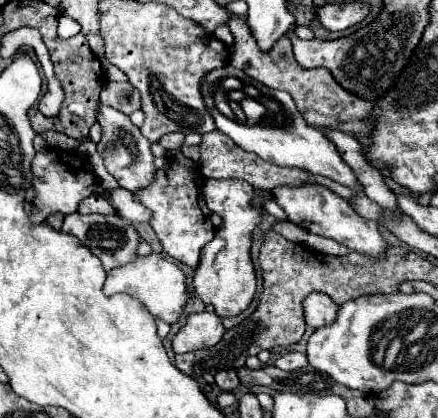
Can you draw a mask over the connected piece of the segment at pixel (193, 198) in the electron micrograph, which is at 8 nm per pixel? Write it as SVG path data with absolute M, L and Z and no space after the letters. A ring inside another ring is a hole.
M166 161L166 165L162 169L158 169L158 177L154 181L154 185L150 185L150 189L142 189L138 193L134 193L138 197L138 201L142 201L150 211L152 211L152 229L156 231L164 251L188 265L188 267L198 267L200 263L200 255L202 255L202 247L206 243L210 243L216 235L216 229L212 225L212 219L208 223L208 213L210 209L206 207L206 201L202 197L202 185L204 179L200 175L190 173L184 165L178 165L176 161Z

